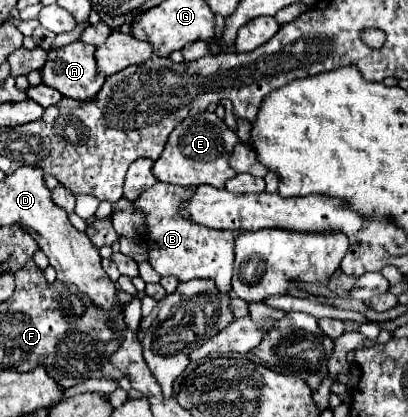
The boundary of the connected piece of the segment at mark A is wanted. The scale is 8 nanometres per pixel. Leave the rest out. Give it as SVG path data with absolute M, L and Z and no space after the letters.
M75 41L75 43L69 43L69 45L57 49L57 51L51 51L47 55L47 63L41 69L43 85L53 87L63 97L71 97L71 99L77 99L77 101L93 99L99 93L99 89L103 87L103 83L105 83L105 75L97 73L93 53L95 53L95 47L85 45L83 41Z

